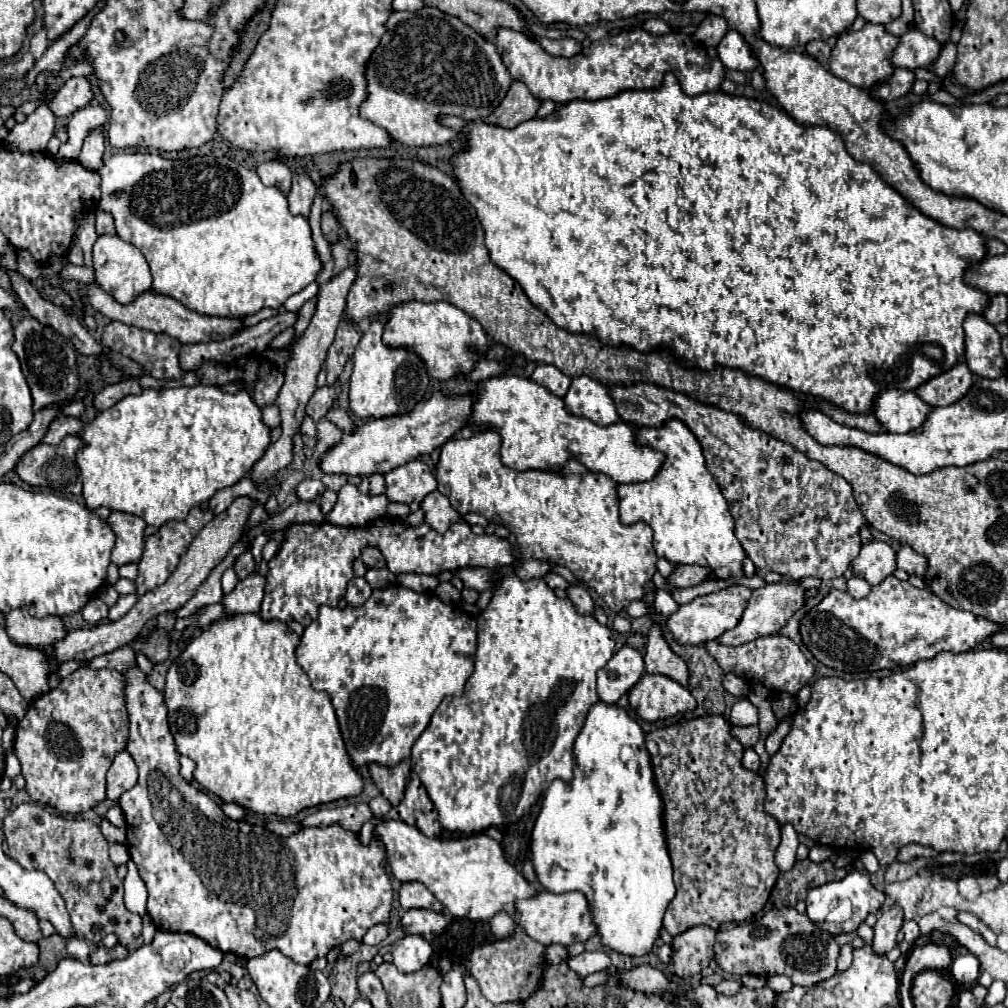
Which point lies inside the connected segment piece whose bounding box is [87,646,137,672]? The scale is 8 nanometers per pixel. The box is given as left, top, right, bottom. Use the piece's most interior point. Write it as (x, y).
(121, 659)

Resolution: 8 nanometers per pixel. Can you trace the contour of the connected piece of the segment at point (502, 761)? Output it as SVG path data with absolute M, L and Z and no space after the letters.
M499 566L499 568L459 568L455 572L457 578L461 578L463 586L473 590L493 590L491 602L485 608L485 612L477 618L477 654L475 654L475 670L473 674L467 678L465 690L461 694L461 698L453 698L447 696L439 708L435 710L429 726L425 728L425 732L417 738L417 742L413 744L413 752L411 752L411 760L413 760L413 770L417 772L421 784L425 786L429 798L433 800L437 812L439 812L439 822L443 828L447 828L450 832L461 833L463 836L484 833L489 827L501 827L505 824L513 824L517 822L523 812L527 808L531 808L537 798L543 794L543 790L547 790L549 782L553 780L563 780L569 782L573 778L573 742L579 734L579 730L583 728L585 716L589 712L589 708L599 700L595 694L595 680L597 680L597 670L601 666L605 666L609 662L609 658L613 656L615 650L615 640L613 634L607 626L601 626L593 616L581 616L577 614L577 610L573 608L573 604L569 600L561 600L555 596L555 592L545 584L543 578L533 578L533 580L521 580L515 572L513 566Z

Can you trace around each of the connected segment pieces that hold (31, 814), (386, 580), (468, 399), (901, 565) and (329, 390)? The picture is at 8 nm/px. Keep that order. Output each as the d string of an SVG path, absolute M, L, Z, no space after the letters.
M27 802L27 804L13 808L5 816L3 832L7 836L11 858L15 858L21 866L27 866L29 870L35 868L35 870L45 872L53 880L55 888L65 900L65 906L69 910L69 918L71 918L71 924L77 936L83 936L97 946L101 944L105 934L115 934L121 946L127 946L137 936L141 936L141 916L131 914L123 904L123 882L119 880L115 872L115 864L109 860L109 854L107 854L109 844L103 838L97 824L93 824L91 820L67 820L57 814L49 814L37 802Z
M367 568L364 578L374 590L385 588L396 582L396 576L387 568Z
M435 392L429 400L419 402L411 414L403 418L377 418L367 420L353 432L347 432L331 450L321 458L319 468L325 474L347 474L347 476L371 476L375 472L387 474L389 470L415 460L423 454L431 454L437 446L443 446L455 436L455 432L467 426L471 414L473 396L445 396Z
M903 544L899 550L897 550L897 568L899 570L905 570L907 574L917 574L919 578L923 578L925 574L925 568L927 568L927 562L921 554L917 554L911 546Z
M347 362L345 368L343 368L343 372L341 372L341 376L337 378L335 384L323 386L323 388L317 388L317 390L315 390L315 394L313 394L313 398L309 400L307 410L305 410L315 422L319 422L319 420L323 418L323 414L335 404L335 400L339 398L339 394L341 394L341 390L343 390L343 384L345 384L345 382L349 380L349 376L351 376L351 370L353 370L353 362Z

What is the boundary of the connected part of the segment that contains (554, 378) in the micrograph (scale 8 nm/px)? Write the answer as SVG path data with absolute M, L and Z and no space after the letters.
M539 364L535 368L535 372L531 374L531 380L545 386L555 396L565 396L569 390L569 384L571 384L571 378L567 378L555 366L547 366L547 364Z

